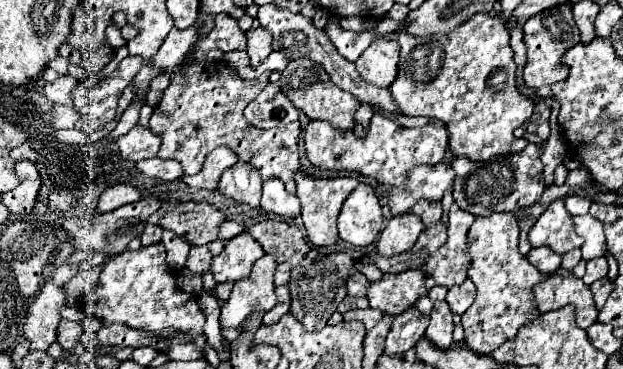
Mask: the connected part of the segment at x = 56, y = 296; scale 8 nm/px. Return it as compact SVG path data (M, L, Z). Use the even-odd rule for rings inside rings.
M51 280L45 282L33 304L27 312L27 322L23 326L23 334L31 344L31 352L41 350L47 352L47 348L55 342L55 330L59 324L59 308L65 302L63 288L57 288Z

